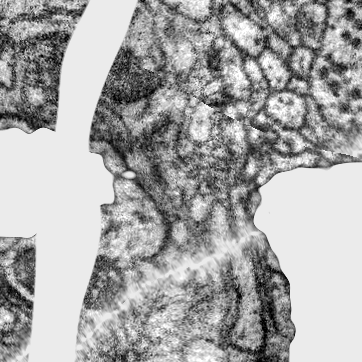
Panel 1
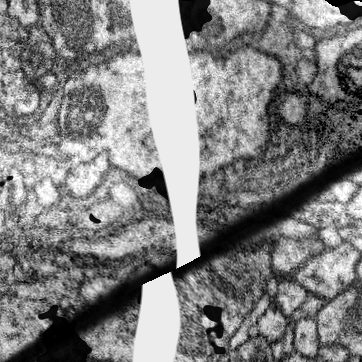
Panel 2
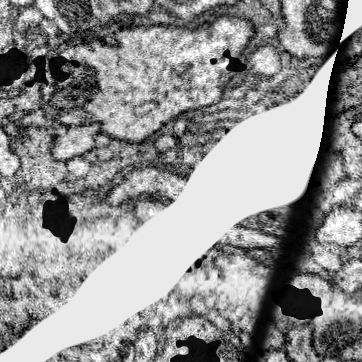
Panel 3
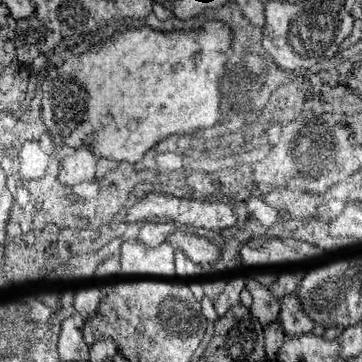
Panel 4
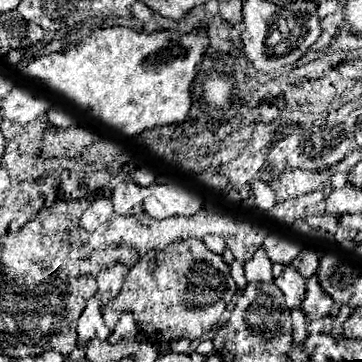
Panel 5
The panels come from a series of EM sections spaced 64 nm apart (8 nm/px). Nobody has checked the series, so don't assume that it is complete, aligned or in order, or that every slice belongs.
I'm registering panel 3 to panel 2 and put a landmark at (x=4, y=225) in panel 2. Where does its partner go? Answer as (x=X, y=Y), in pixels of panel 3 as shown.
(x=3, y=185)

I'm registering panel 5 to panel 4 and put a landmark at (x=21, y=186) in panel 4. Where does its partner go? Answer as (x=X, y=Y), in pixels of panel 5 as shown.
(x=15, y=124)

